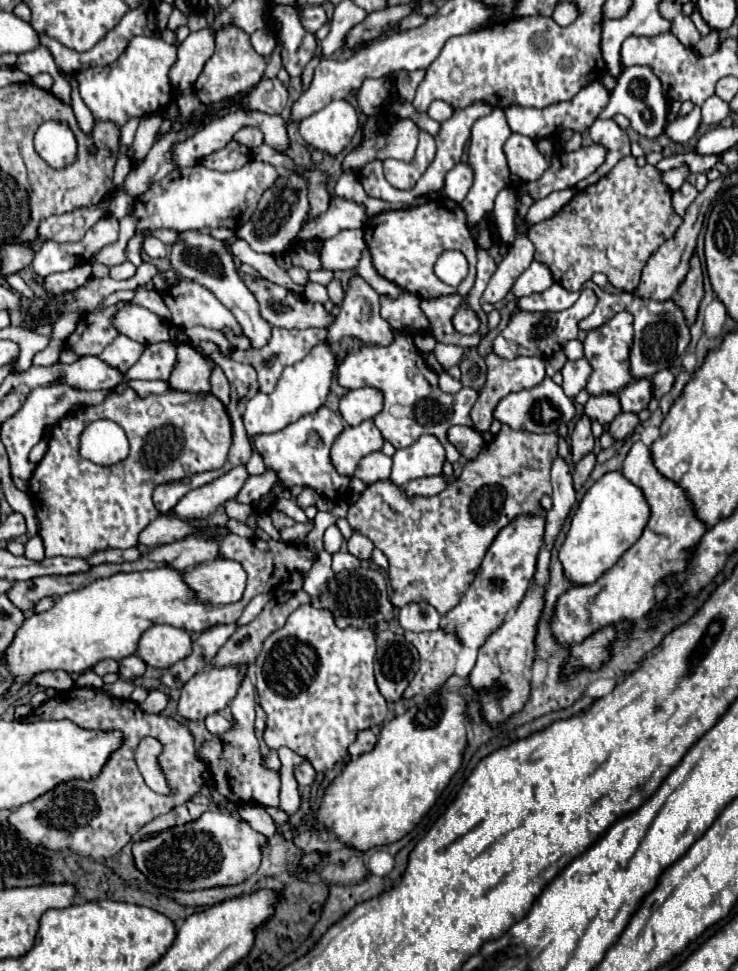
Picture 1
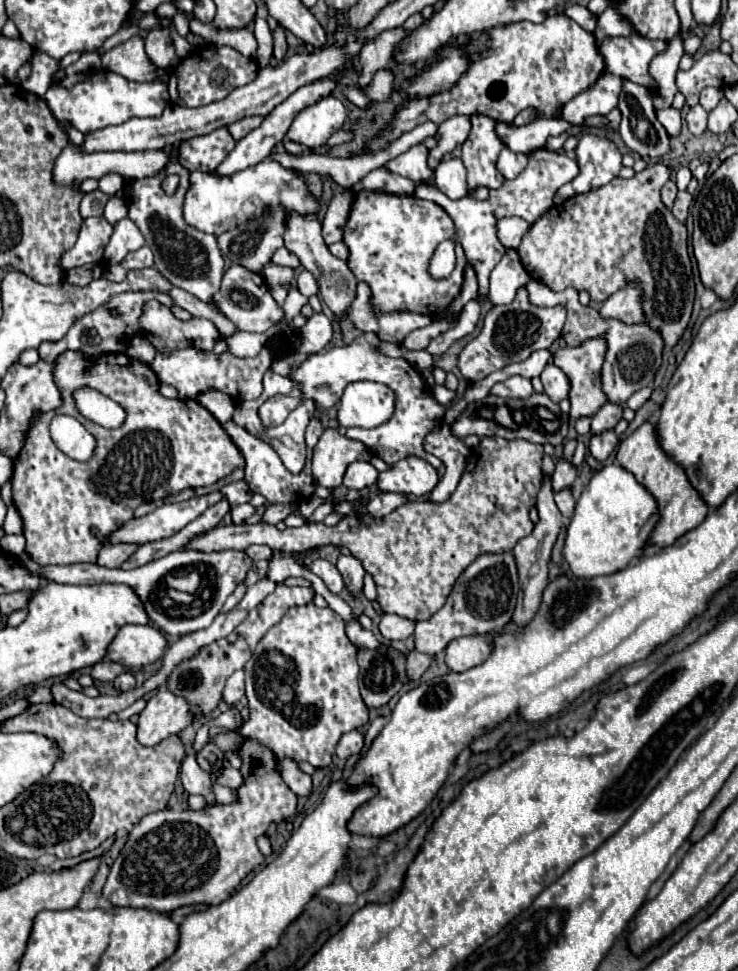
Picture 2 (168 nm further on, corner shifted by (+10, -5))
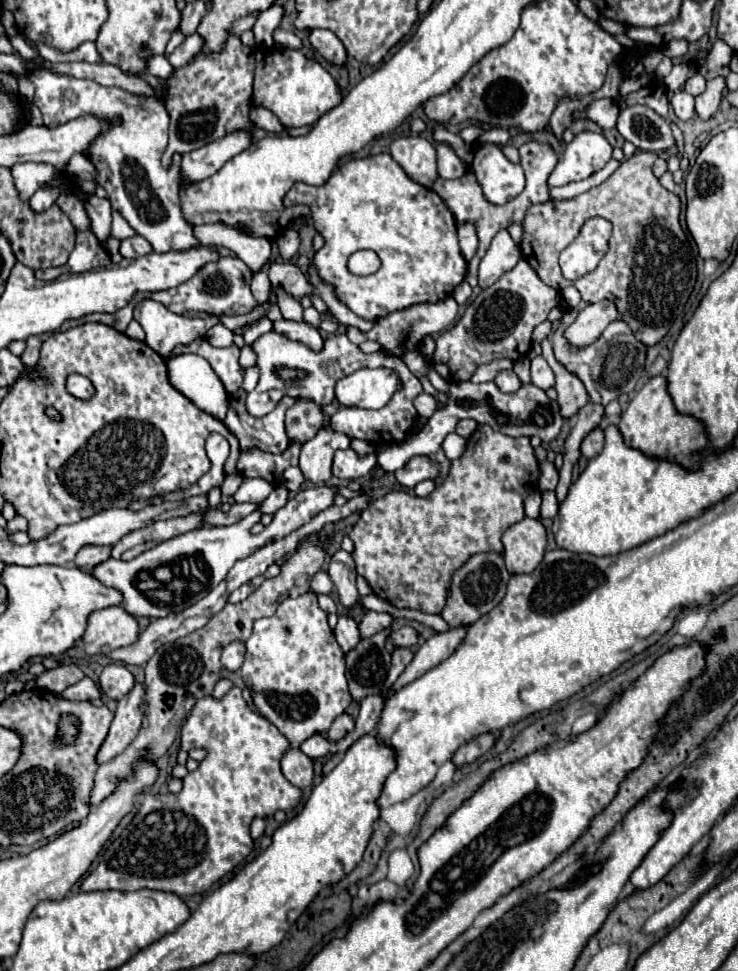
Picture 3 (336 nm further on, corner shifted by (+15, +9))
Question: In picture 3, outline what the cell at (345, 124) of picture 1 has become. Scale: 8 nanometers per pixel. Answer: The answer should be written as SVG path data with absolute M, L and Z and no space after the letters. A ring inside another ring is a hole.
M271 48L257 52L253 104L269 108L283 126L311 126L321 114L341 102L341 92L331 74L313 58L297 48Z

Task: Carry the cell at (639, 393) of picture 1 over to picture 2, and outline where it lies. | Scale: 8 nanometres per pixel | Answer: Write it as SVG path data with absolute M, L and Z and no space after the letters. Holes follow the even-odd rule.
M606 402L594 416L592 416L592 434L600 434L604 430L612 430L618 420L622 420L624 406L614 406L612 402Z

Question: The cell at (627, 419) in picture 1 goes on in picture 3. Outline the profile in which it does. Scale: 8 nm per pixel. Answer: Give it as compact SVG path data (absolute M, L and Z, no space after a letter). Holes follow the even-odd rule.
M595 428L593 432L589 432L581 444L581 456L585 456L587 460L591 460L593 456L597 456L603 448L603 430Z

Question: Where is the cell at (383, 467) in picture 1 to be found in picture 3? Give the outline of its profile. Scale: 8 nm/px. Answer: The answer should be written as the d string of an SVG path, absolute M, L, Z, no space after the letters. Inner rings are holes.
M351 448L337 450L333 456L333 476L341 480L359 480L369 476L375 464L377 464L375 452L359 456Z

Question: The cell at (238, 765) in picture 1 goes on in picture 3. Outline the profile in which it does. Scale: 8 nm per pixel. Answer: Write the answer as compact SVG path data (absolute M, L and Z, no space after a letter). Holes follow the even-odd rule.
M235 640L231 644L227 644L223 648L223 654L221 654L221 664L229 670L229 672L235 672L241 668L243 664L243 656L245 656L245 644L241 640Z

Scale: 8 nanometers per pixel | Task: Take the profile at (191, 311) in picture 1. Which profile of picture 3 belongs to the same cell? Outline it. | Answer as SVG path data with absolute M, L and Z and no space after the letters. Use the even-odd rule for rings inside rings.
M143 300L135 306L135 320L145 330L145 344L149 344L159 356L169 358L177 344L189 344L195 338L203 338L219 318L189 318L169 312L163 304Z

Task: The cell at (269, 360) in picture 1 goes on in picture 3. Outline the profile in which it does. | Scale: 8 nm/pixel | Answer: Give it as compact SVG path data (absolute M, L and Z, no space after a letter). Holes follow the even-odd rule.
M201 338L201 340L193 340L187 346L183 346L183 344L177 346L173 350L173 356L177 356L177 354L203 356L211 364L211 368L215 370L215 374L219 376L219 380L223 382L223 386L229 394L239 390L241 380L243 380L243 370L239 368L239 348L235 344L229 348L215 348L205 338Z

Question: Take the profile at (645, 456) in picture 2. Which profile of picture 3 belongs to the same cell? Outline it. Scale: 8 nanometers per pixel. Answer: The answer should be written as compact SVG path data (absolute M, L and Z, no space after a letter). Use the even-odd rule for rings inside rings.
M665 376L649 378L649 382L643 384L643 388L635 392L635 396L631 398L627 410L623 412L623 416L619 420L619 430L621 430L627 446L637 448L637 450L645 452L647 456L675 460L675 462L683 464L685 468L697 468L699 466L697 452L701 452L703 448L709 446L709 438L707 438L707 432L705 432L705 426L701 424L701 420L697 420L695 416L689 416L689 414L681 414L675 408L673 400L667 392Z

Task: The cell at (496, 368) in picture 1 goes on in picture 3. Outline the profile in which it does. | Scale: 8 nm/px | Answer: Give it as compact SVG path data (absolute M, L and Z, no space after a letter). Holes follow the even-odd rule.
M501 370L493 382L499 386L501 392L509 392L509 394L517 392L521 388L521 382L513 370Z

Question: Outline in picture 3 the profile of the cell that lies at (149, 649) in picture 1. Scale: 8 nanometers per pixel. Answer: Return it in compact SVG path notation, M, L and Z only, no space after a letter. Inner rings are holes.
M109 606L89 614L83 648L89 656L109 654L121 646L129 646L139 638L137 620L121 606Z

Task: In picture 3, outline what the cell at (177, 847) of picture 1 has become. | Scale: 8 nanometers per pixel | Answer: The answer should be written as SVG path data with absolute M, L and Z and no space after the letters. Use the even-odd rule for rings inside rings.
M231 688L221 700L205 696L191 708L189 718L181 728L181 750L203 748L207 756L199 768L183 778L179 794L147 794L137 816L119 838L103 852L97 870L81 884L81 892L89 890L163 890L179 896L201 894L219 882L227 872L241 864L253 850L249 824L253 818L273 816L277 810L293 810L301 800L301 790L293 786L281 772L281 758L291 748L289 740L269 720L253 712L241 696L241 688Z

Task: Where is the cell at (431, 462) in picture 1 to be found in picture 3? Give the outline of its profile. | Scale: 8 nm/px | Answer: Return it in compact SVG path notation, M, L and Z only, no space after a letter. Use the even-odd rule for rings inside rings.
M415 456L413 460L409 460L407 466L395 472L395 478L407 488L413 488L423 480L435 480L437 476L439 476L439 466L429 456Z

